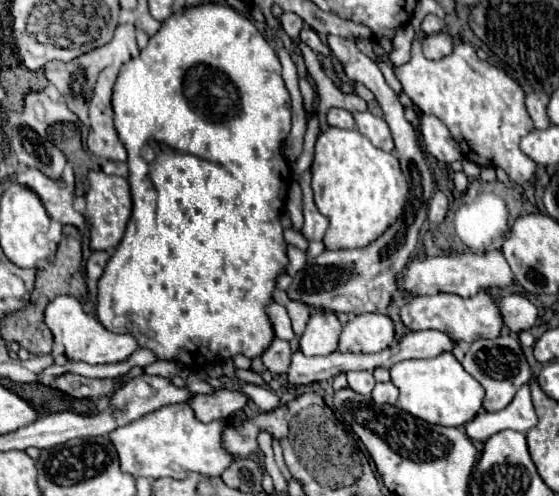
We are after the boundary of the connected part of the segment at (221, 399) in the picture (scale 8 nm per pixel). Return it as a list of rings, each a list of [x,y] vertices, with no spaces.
[[[217,390],[211,396],[193,396],[189,400],[191,408],[195,410],[195,416],[201,422],[211,422],[217,418],[229,418],[231,414],[235,414],[237,410],[243,410],[247,404],[247,396],[241,390]]]

